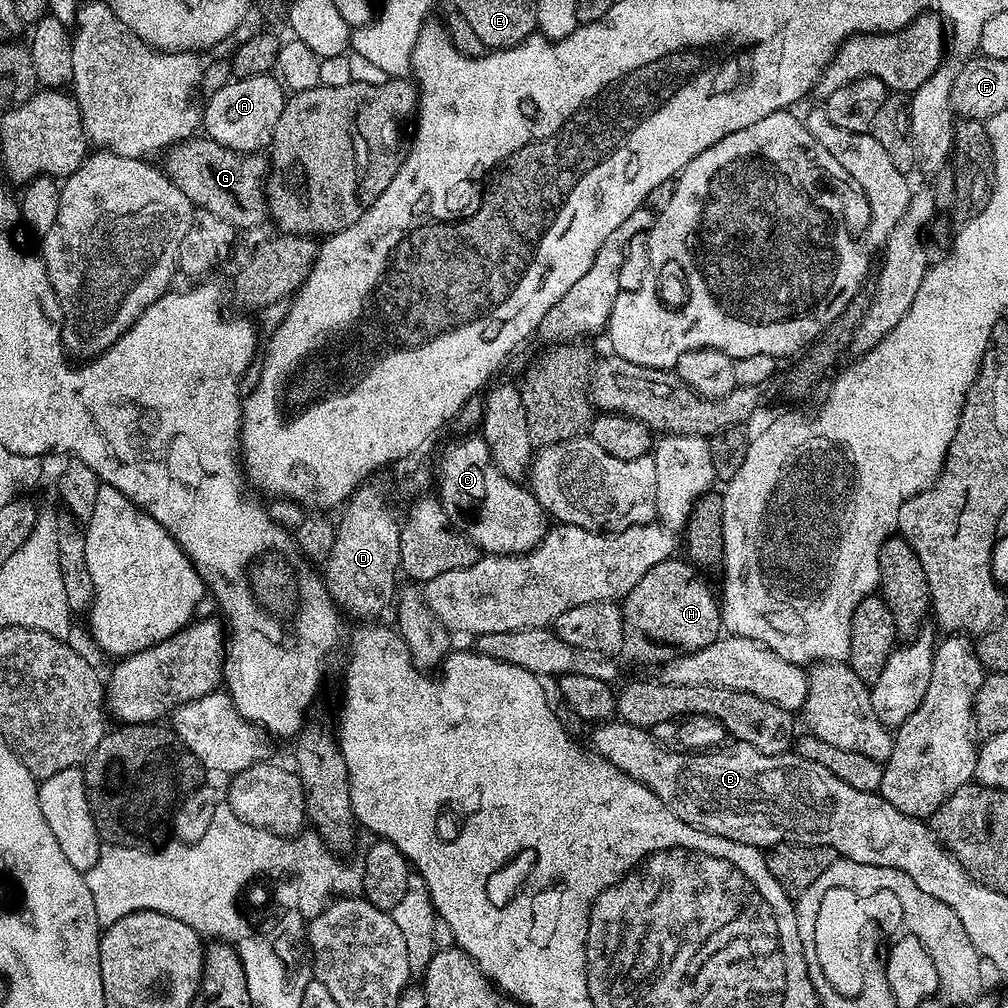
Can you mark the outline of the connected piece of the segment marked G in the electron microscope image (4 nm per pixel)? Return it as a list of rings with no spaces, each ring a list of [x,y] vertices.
[[[203,134],[193,135],[163,153],[163,171],[190,198],[196,208],[218,214],[233,229],[252,228],[268,216],[270,160],[260,152],[235,152]]]

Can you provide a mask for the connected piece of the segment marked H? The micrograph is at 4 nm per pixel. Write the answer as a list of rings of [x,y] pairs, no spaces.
[[[673,558],[658,562],[630,590],[622,600],[624,614],[624,648],[640,664],[663,665],[664,661],[672,660],[684,652],[702,650],[702,646],[710,646],[722,635],[722,621],[720,618],[721,601],[712,593],[708,580],[697,565],[684,558]]]

